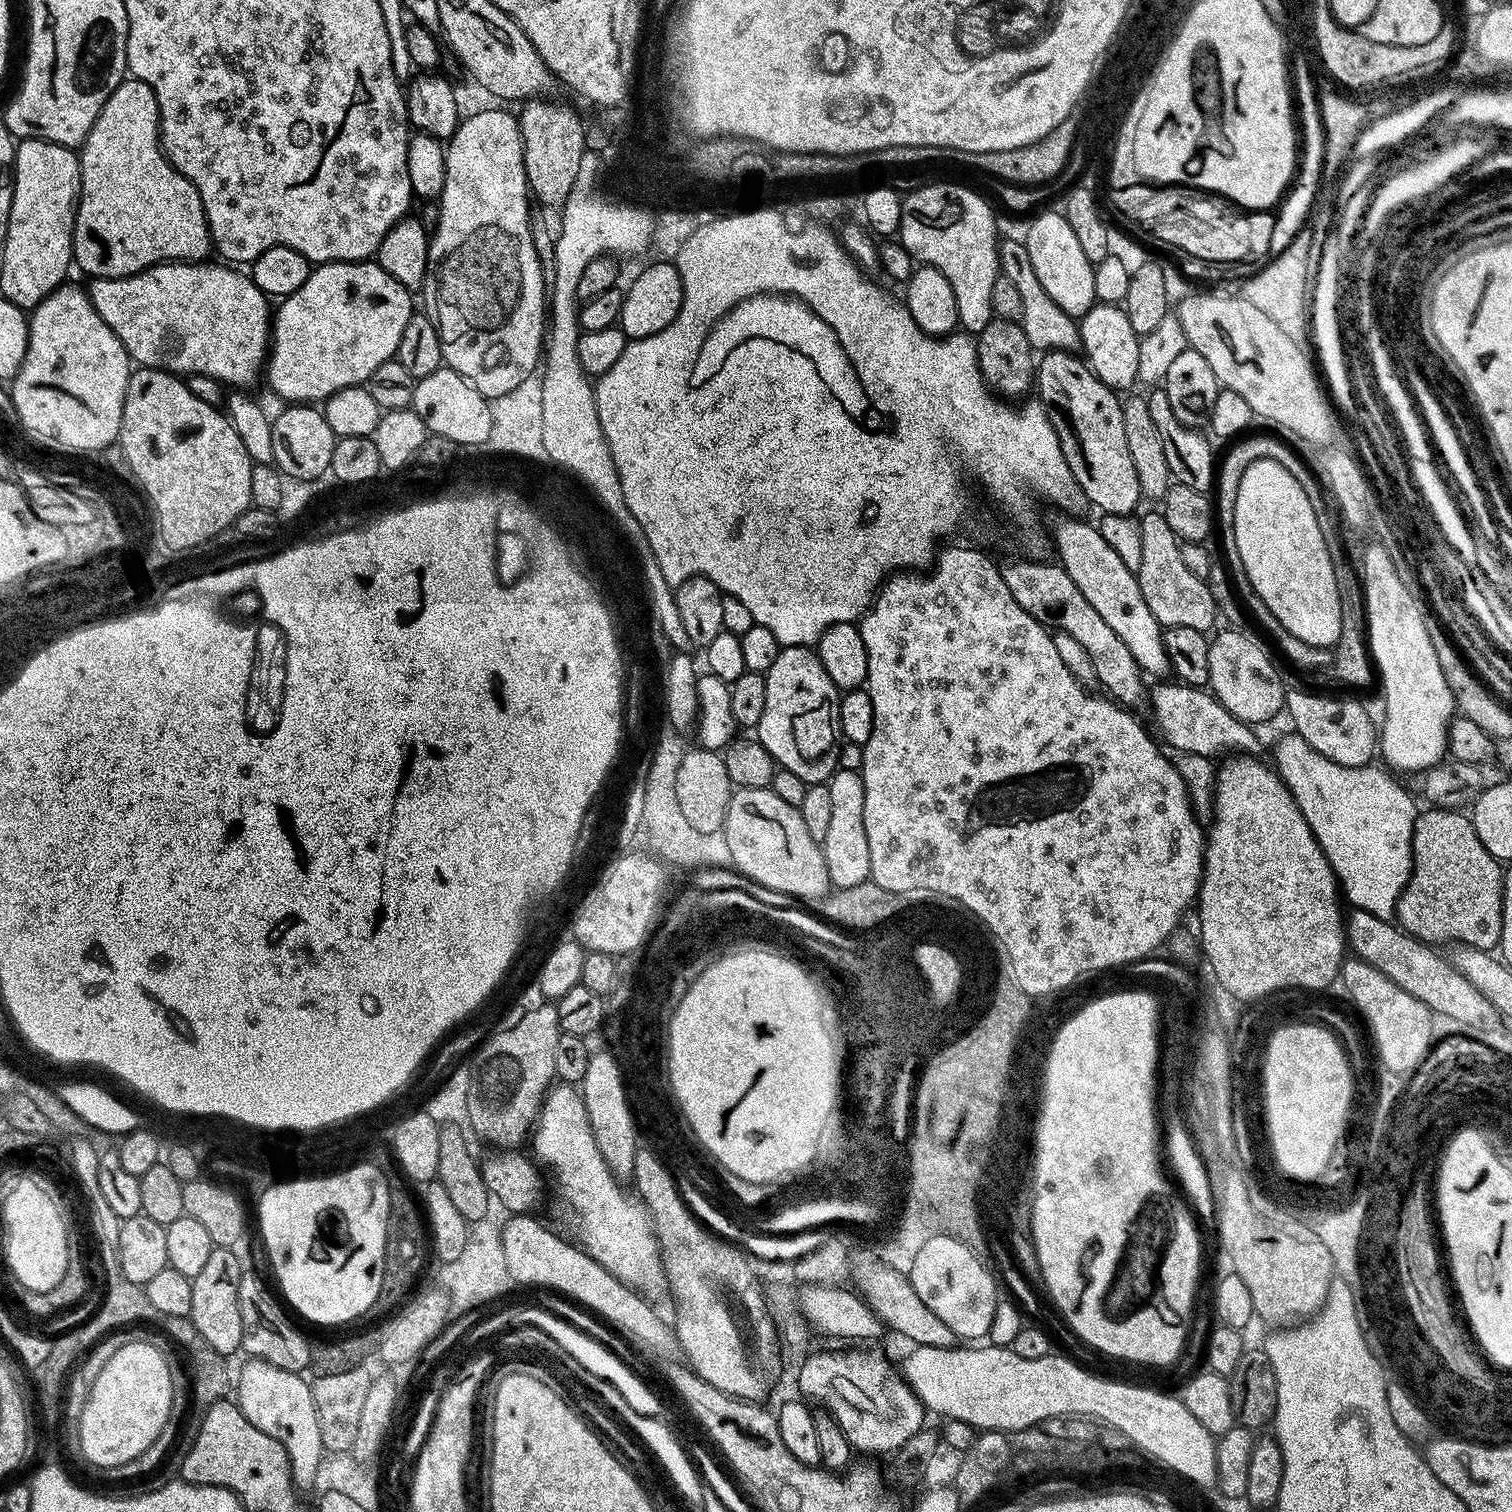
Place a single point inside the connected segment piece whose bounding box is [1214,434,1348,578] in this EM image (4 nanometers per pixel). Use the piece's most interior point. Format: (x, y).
(1254, 448)

